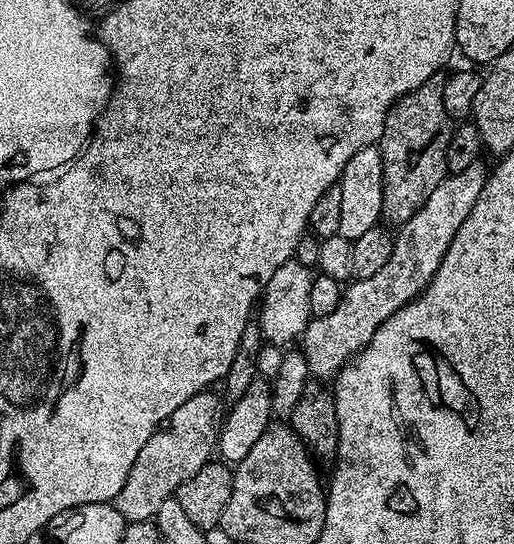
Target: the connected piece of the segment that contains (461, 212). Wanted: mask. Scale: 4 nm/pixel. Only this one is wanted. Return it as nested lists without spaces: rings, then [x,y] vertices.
[[[478,161],[469,164],[465,172],[448,173],[441,184],[433,188],[429,200],[425,200],[425,204],[421,204],[421,208],[398,227],[399,234],[397,230],[389,264],[373,276],[352,281],[343,290],[343,298],[329,316],[312,317],[301,337],[301,353],[312,379],[334,379],[340,368],[352,361],[369,340],[373,340],[373,332],[377,332],[393,312],[419,297],[419,293],[430,284],[437,268],[441,268],[441,260],[445,260],[445,252],[449,252],[449,244],[453,244],[453,236],[457,236],[457,228],[465,224],[465,216],[473,212],[473,204],[477,204],[477,196],[481,196],[481,188],[485,188],[489,170],[483,165]]]

